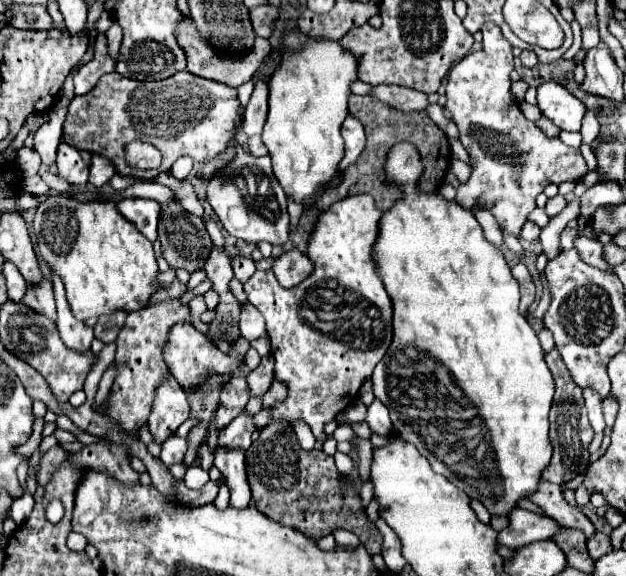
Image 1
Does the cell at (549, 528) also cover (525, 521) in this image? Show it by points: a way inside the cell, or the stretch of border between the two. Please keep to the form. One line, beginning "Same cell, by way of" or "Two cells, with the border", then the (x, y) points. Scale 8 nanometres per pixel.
Same cell, by way of (545, 524)

